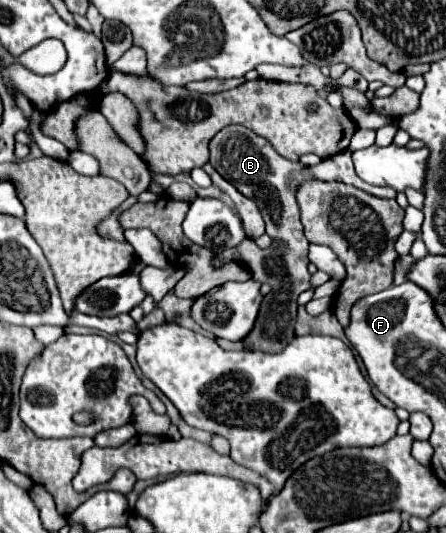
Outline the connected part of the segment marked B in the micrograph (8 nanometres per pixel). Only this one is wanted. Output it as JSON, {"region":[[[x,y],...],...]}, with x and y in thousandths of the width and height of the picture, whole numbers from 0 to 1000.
{"region":[[[516,238],[516,246],[493,246],[475,261],[471,310],[507,340],[516,340],[547,370],[574,377],[574,385],[596,415],[596,437],[614,452],[610,467],[601,467],[605,475],[601,475],[596,467],[583,467],[565,448],[547,448],[534,463],[487,471],[475,497],[493,501],[507,490],[552,497],[565,512],[565,523],[574,523],[583,531],[601,531],[610,538],[610,546],[587,565],[587,576],[583,576],[583,587],[578,587],[578,598],[574,598],[565,625],[543,644],[552,655],[583,655],[596,662],[623,662],[659,632],[659,602],[664,602],[664,576],[668,576],[664,561],[677,546],[695,542],[695,512],[686,505],[695,493],[691,490],[691,460],[695,456],[682,445],[677,418],[673,418],[673,392],[668,392],[668,381],[659,373],[664,347],[673,347],[673,340],[691,340],[691,336],[722,336],[722,340],[767,340],[767,343],[794,347],[830,366],[843,366],[843,370],[888,370],[888,358],[879,351],[843,351],[843,347],[812,340],[794,325],[785,280],[753,287],[735,298],[722,298],[704,313],[686,313],[673,302],[650,302],[650,298],[623,291],[619,280],[592,257],[565,250],[552,238]]]}

